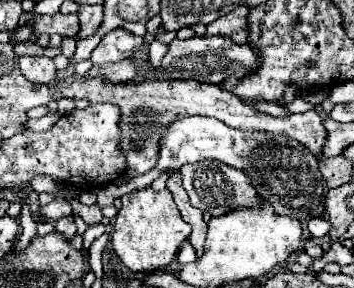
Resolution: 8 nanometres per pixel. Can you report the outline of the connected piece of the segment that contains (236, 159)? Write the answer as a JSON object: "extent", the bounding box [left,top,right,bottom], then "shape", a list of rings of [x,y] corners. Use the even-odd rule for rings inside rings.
{"extent":[97,115,323,219],"shape":[[[191,115],[191,117],[177,117],[173,123],[167,125],[165,135],[159,139],[159,161],[157,167],[145,175],[135,177],[129,181],[131,189],[117,189],[117,185],[109,183],[99,187],[97,203],[101,207],[111,206],[117,197],[134,190],[145,189],[151,185],[165,169],[179,169],[187,163],[195,161],[219,161],[243,171],[253,187],[257,189],[259,197],[265,199],[277,215],[287,215],[293,219],[311,219],[323,215],[323,179],[319,177],[317,159],[315,155],[299,141],[283,135],[283,133],[265,133],[265,131],[241,131],[225,125],[223,121]]]}

